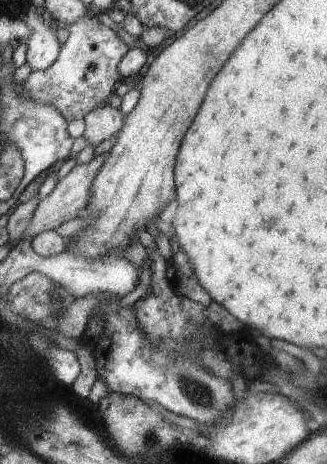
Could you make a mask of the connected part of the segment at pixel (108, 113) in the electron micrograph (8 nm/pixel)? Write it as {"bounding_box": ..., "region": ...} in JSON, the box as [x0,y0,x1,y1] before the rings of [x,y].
{"bounding_box":[82,102,124,147],"region":[[[107,102],[89,112],[84,121],[85,130],[82,136],[86,139],[87,145],[95,147],[116,135],[123,125],[124,115]]]}

